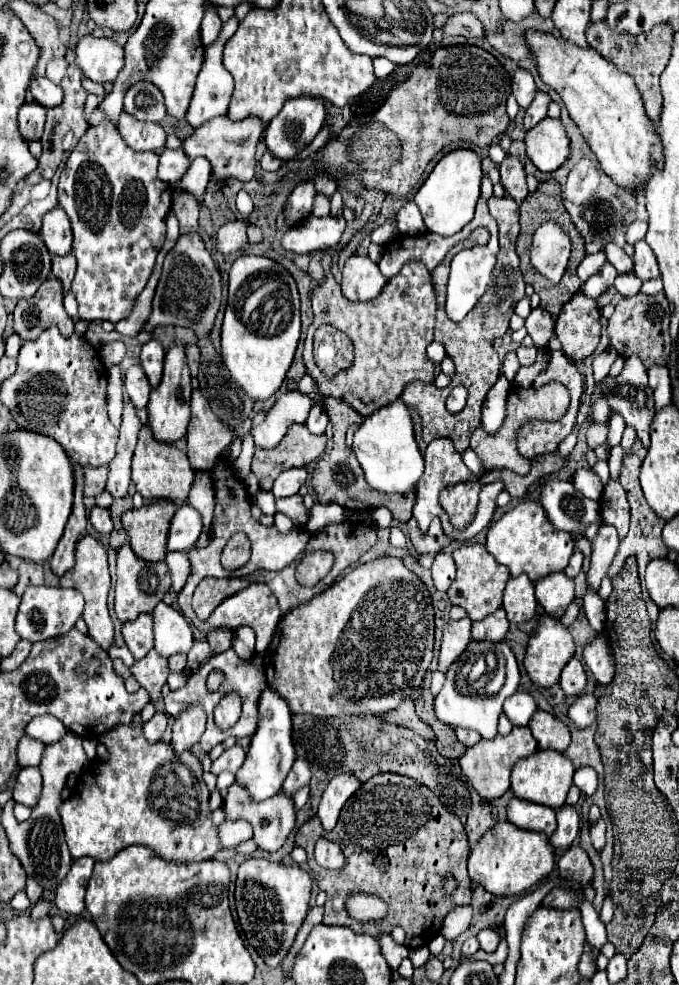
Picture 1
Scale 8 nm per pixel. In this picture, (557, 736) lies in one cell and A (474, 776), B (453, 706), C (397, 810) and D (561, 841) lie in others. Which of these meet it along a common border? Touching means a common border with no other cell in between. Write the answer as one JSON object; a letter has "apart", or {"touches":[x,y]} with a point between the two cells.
{"A":{"touches":[533,736]},"B":"apart","C":"apart","D":"apart"}

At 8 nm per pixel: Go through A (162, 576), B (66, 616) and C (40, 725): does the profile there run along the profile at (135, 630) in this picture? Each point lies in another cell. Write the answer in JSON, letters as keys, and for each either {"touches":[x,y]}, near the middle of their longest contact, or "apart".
{"A":{"touches":[136,617]},"B":"apart","C":"apart"}

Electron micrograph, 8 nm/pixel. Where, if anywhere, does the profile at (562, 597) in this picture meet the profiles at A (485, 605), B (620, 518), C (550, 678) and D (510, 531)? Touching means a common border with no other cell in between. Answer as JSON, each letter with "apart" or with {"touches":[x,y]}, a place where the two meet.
{"A":"apart","B":"apart","C":{"touches":[550,615]},"D":{"touches":[547,574]}}

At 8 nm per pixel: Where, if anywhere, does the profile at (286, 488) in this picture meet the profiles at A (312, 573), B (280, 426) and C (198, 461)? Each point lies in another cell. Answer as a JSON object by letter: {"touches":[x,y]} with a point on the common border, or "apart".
{"A":"apart","B":"apart","C":"apart"}

